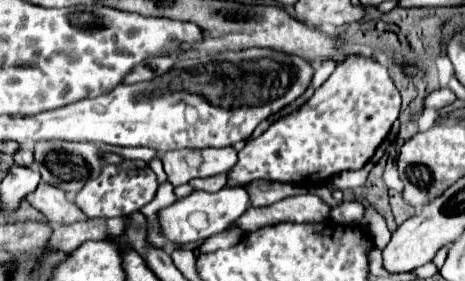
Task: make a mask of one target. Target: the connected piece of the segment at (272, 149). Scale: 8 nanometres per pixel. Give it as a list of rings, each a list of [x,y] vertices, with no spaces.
[[[350,54],[336,66],[332,76],[314,92],[314,96],[300,110],[276,120],[262,136],[250,140],[238,152],[238,162],[230,170],[226,186],[242,186],[250,180],[276,180],[300,186],[326,184],[334,174],[342,170],[362,168],[390,132],[394,120],[398,118],[398,112],[400,92],[390,80],[386,66],[378,64],[372,56]]]

